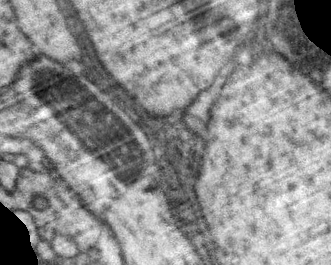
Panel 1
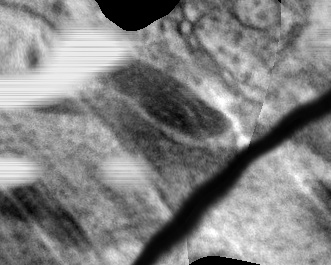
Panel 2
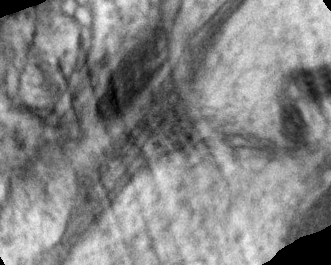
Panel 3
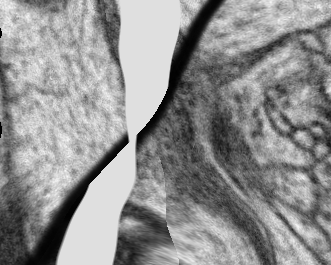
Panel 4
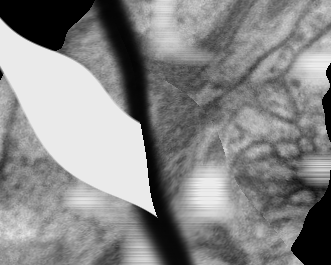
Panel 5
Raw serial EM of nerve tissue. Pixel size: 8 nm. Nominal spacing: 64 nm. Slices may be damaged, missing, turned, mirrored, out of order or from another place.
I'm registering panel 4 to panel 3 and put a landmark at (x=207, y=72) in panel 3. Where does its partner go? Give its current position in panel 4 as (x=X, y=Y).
(x=235, y=225)

